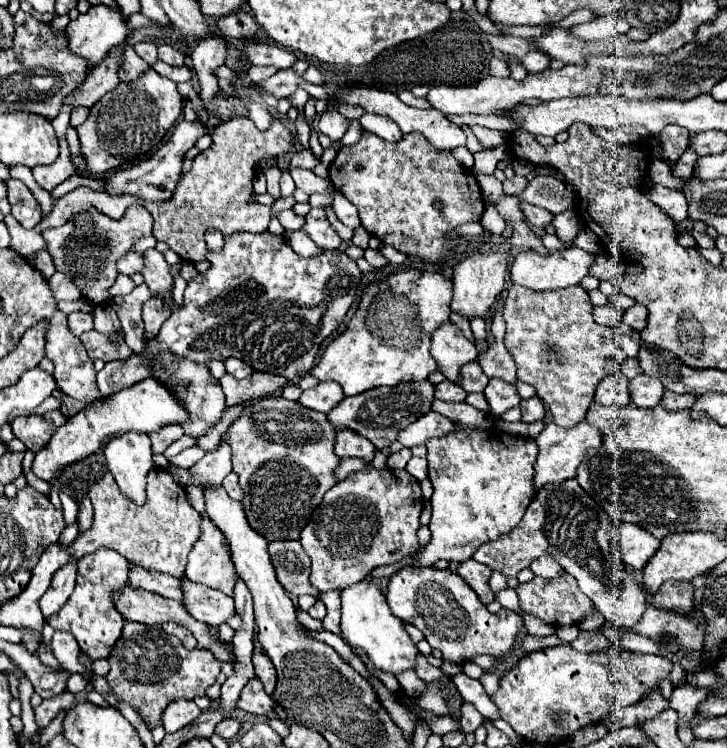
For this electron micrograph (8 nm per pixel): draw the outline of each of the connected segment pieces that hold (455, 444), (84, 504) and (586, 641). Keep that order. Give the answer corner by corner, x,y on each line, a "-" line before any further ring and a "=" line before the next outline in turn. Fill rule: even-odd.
456,423
454,433
428,441
428,479
432,481
432,541
418,555
416,565
432,567
438,559
466,561
474,551
502,533
510,531
524,517
532,501
534,461
538,445
530,437
508,435
496,427
464,427
=
84,497
82,501
78,501
78,507
80,507
80,513
78,513
78,525
80,525
80,531
88,529
90,523
92,523
92,503
88,497
=
580,631
578,637
572,641
572,647
582,653
596,653
610,649
612,643
600,631

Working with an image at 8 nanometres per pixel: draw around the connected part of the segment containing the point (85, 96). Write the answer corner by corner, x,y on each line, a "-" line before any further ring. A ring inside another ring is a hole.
126,43
110,49
110,55
90,71
90,75
86,77
86,81
82,81
82,85
78,85
78,89
74,93
70,93
70,97
66,97
64,105
70,107
70,111
78,109
78,107
90,107
94,105
100,97
104,97
108,91
112,91
118,85
118,65
120,65
120,57
118,53
122,53
120,49

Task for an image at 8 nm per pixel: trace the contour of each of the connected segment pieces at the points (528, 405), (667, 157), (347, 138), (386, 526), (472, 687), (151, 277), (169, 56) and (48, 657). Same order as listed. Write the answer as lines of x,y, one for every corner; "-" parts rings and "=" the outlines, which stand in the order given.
538,397
522,399
520,409
522,409
522,421
524,423
534,423
538,419
544,419
544,405
=
666,125
660,131
658,141
660,141
660,149
662,149
662,161
666,161
670,167
674,167
688,147
688,131
678,125
=
358,119
350,120
350,125
344,137
341,139
343,145
353,145
362,138
363,128
=
372,463
330,487
300,533
302,549
312,559
310,583
318,591
344,589
366,579
372,569
416,553
420,501
420,483
406,469
378,471
=
458,673
452,677
452,683
456,685
458,693
462,695
462,699
466,703
472,703
483,717
490,719
501,719
498,708
490,701
490,697
486,695
484,687
480,685
478,679
470,679
466,673
=
148,249
144,253
146,257
146,265
140,269
146,285
150,287
152,293
160,293
166,303
170,305
170,291
172,291
172,275
170,275
170,265
164,261
162,253
158,253
156,249
=
160,45
158,47
158,57
162,61
166,61
168,65
172,65
172,67
182,67
186,63
184,55
180,51
176,51
174,47
170,47
170,45
=
40,637
40,661
42,661
46,667
54,669
54,671
62,671
62,665
60,665
58,659
52,655
52,649
48,649
46,645
42,645
42,637

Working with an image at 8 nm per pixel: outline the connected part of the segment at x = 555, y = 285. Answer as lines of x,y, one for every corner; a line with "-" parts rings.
570,247
570,249
560,249
556,253
550,253
546,257
534,253
534,251
524,251
518,253
512,269
510,269
510,279
514,285
522,285
526,289
534,289
534,291
554,291
554,289
562,289
562,287
570,287
570,285
578,285
582,281
582,277
588,275
590,265
594,263
596,255
586,253
578,247

